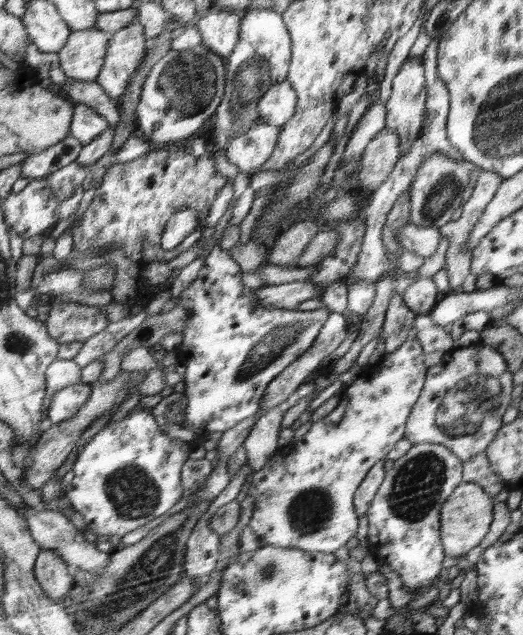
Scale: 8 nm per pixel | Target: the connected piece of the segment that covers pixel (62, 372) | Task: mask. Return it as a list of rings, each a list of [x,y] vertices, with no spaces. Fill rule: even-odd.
[[[58,359],[47,372],[48,395],[44,399],[44,432],[53,427],[51,419],[46,420],[47,415],[50,413],[54,396],[68,387],[82,383],[82,371],[84,369],[74,359]]]

